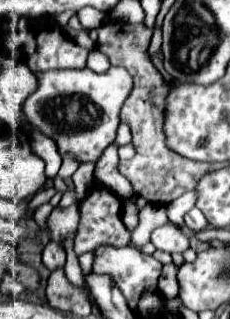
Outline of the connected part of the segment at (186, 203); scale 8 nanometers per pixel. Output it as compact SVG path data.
M190 190L190 192L186 192L182 198L178 198L178 200L174 200L166 210L168 210L168 218L170 218L170 222L174 222L174 224L178 224L178 226L184 226L184 214L194 206L194 200L196 200L196 190Z

